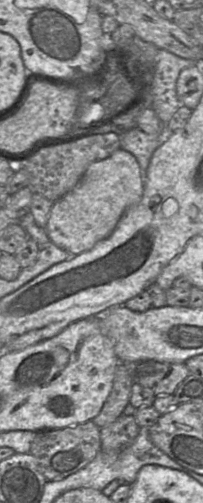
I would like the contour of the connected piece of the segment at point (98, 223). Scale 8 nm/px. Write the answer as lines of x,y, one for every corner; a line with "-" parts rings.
119,148
108,158
92,163
79,183
53,203
45,227
50,241
72,256
92,249
113,232
129,207
140,202
143,188
140,166
128,151

